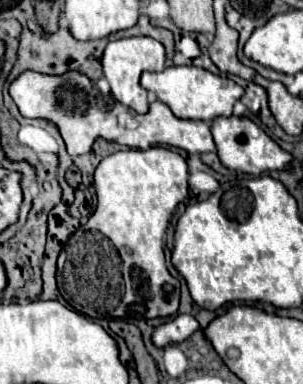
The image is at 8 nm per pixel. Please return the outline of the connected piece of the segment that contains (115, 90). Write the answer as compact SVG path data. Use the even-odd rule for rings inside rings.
M138 36L138 38L122 38L114 40L106 46L104 56L102 56L102 70L104 78L108 80L112 88L112 96L116 102L124 104L126 108L132 108L138 114L148 112L148 92L140 86L140 74L142 72L162 72L164 70L164 46L148 36Z

